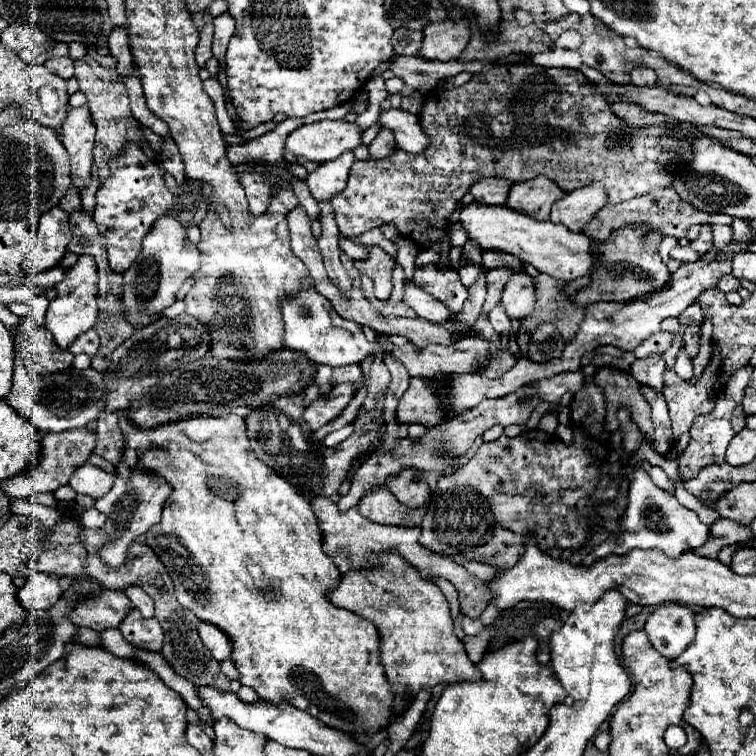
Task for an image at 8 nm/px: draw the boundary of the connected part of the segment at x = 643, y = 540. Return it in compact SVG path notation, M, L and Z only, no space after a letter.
M642 466L634 470L634 480L630 482L628 492L628 508L620 518L620 526L624 552L634 548L658 548L664 554L678 558L688 550L700 548L710 538L710 528L698 520L696 512L678 504L676 498L668 498L668 494L650 480L646 468Z

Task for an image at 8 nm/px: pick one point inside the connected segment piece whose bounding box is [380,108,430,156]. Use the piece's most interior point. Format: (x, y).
(410, 137)

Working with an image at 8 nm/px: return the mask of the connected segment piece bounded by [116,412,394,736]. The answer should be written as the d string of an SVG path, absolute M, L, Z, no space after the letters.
M118 412L120 414L120 426L124 430L126 436L126 450L124 456L120 460L120 464L116 466L116 474L122 478L130 478L130 466L136 464L136 450L144 452L142 454L142 462L154 470L156 474L160 474L166 482L172 484L174 492L168 498L168 502L164 502L164 514L162 514L162 522L156 524L150 534L152 536L172 536L172 538L148 538L150 548L156 552L156 556L160 558L160 562L168 568L168 574L172 578L174 584L174 592L176 592L176 600L192 610L200 620L214 624L216 628L220 628L232 644L232 662L236 666L236 670L240 672L238 682L244 686L250 686L260 700L266 700L270 704L280 704L280 702L288 702L292 706L296 706L298 710L310 712L314 718L318 718L322 724L332 726L334 730L340 732L348 732L348 734L366 734L372 736L376 732L380 732L382 728L386 728L390 724L390 720L394 718L394 692L392 686L384 674L384 668L380 664L380 634L378 628L350 612L344 608L334 606L324 592L328 592L328 588L336 588L340 582L340 572L336 570L334 562L322 552L322 538L320 538L320 528L316 526L316 516L310 510L310 500L308 498L300 498L300 494L296 494L296 490L292 490L292 484L286 478L280 478L270 466L264 466L264 462L256 460L256 456L252 454L248 436L246 436L246 424L244 418L240 416L228 416L228 418L208 418L208 416L200 416L200 418L190 418L188 422L178 422L176 426L160 426L160 430L136 430L136 426L132 426L126 420L126 412Z

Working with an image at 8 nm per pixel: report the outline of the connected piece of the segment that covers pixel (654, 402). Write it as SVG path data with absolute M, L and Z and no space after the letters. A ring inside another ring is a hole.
M640 384L640 390L646 398L646 402L652 408L652 422L654 422L654 436L652 436L652 448L660 454L666 456L672 446L674 446L674 436L670 430L670 416L668 416L668 406L664 396L658 390L652 390L646 384Z

